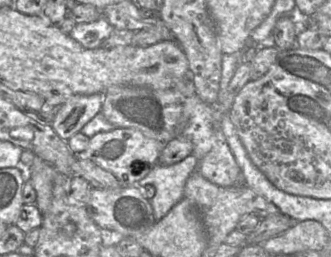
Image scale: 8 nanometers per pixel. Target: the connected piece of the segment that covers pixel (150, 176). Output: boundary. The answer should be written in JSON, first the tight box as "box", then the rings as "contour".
{"box":[138,154,197,221],"contour":[[[190,154],[169,166],[156,163],[138,182],[140,189],[146,185],[152,185],[156,189],[155,195],[149,200],[156,221],[162,219],[184,197],[186,181],[195,170],[197,159]]]}

